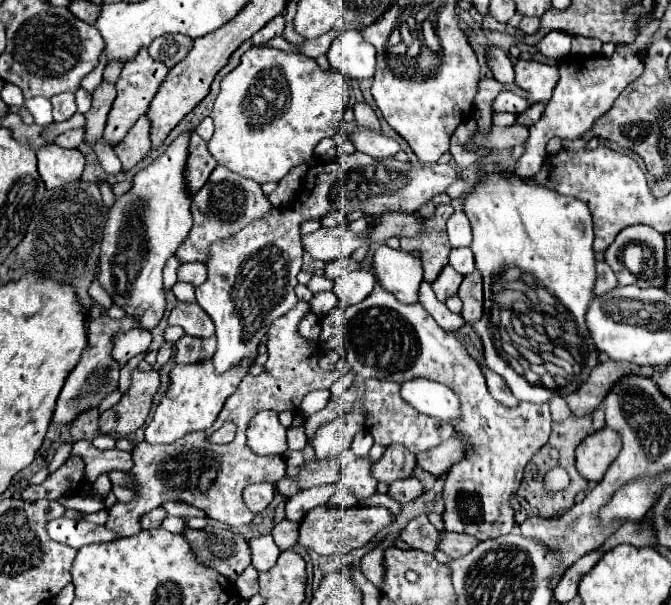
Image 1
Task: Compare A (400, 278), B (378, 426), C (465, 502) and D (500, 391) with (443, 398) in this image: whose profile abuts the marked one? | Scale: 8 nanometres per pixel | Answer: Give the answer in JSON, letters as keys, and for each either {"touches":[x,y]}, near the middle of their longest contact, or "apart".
{"A":"apart","B":{"touches":[420,411]},"C":{"touches":[447,387]},"D":"apart"}

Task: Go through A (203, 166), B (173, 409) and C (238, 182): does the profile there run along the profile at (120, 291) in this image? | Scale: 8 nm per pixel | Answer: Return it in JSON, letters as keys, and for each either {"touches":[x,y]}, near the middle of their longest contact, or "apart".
{"A":{"touches":[187,164]},"B":"apart","C":{"touches":[191,226]}}

